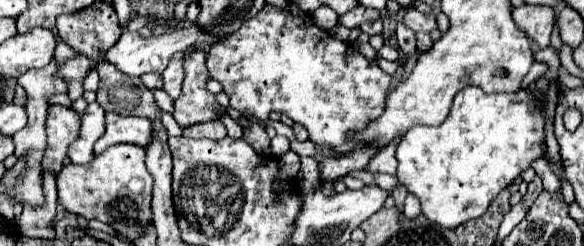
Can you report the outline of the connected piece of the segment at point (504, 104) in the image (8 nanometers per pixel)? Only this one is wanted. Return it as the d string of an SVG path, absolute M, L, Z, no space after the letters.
M467 86L455 94L449 116L441 126L415 126L401 138L395 152L399 162L395 176L409 194L419 198L421 212L427 220L443 228L457 228L473 218L479 218L501 190L505 190L525 168L529 168L535 158L543 156L543 126L545 112L535 108L529 88L513 94L485 94L477 86Z

